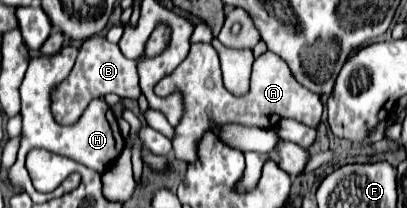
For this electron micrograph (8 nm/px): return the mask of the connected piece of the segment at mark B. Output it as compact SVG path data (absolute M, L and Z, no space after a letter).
M97 34L81 44L79 56L77 56L77 62L75 62L71 74L53 88L53 94L51 94L53 118L65 126L75 124L93 98L101 98L109 92L113 92L121 98L139 98L141 90L137 84L137 66L133 64L133 60L129 60L121 54L117 44L111 44L111 42L107 42L105 36Z

